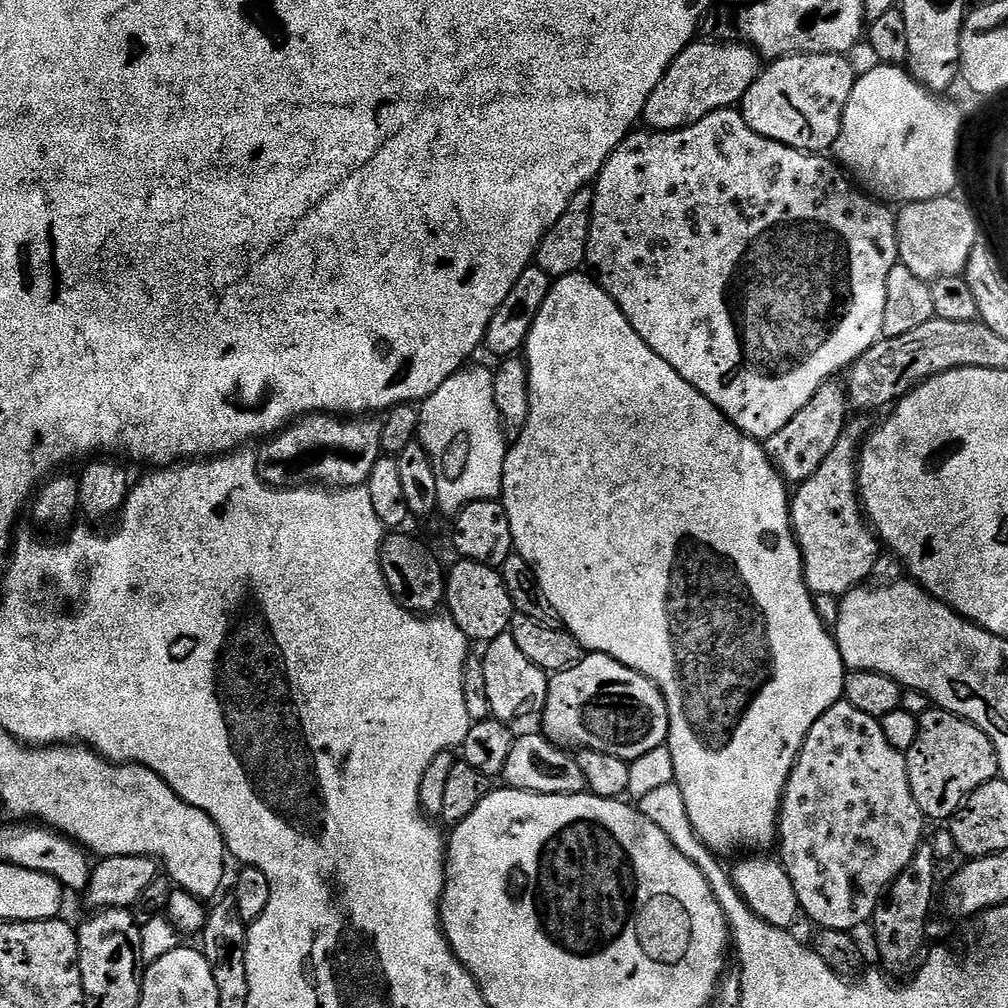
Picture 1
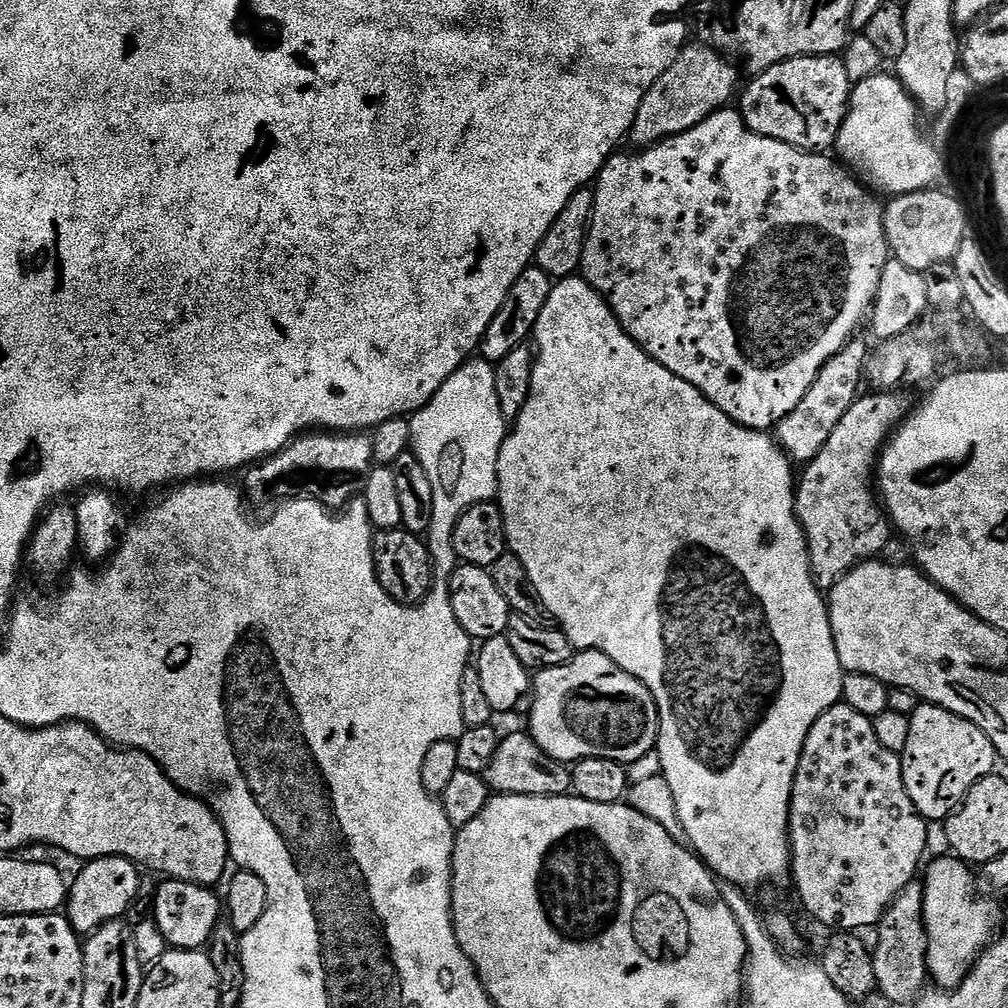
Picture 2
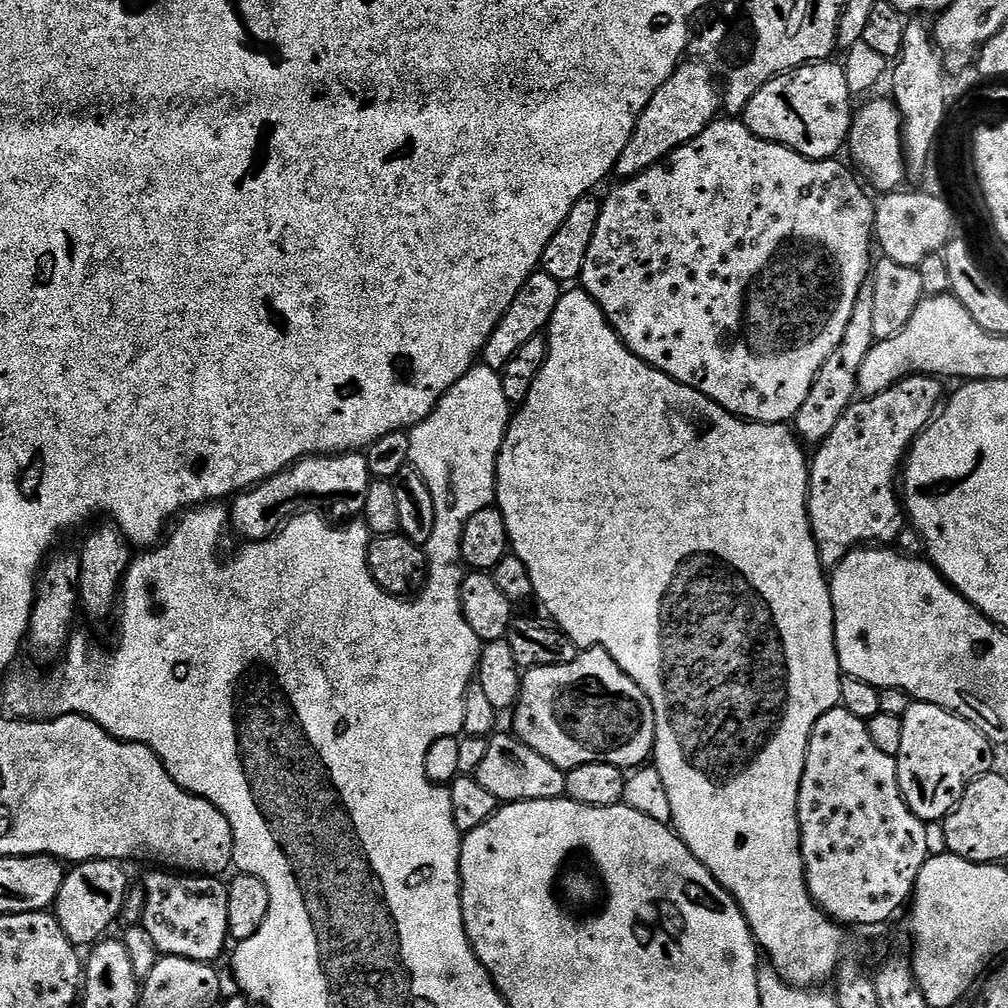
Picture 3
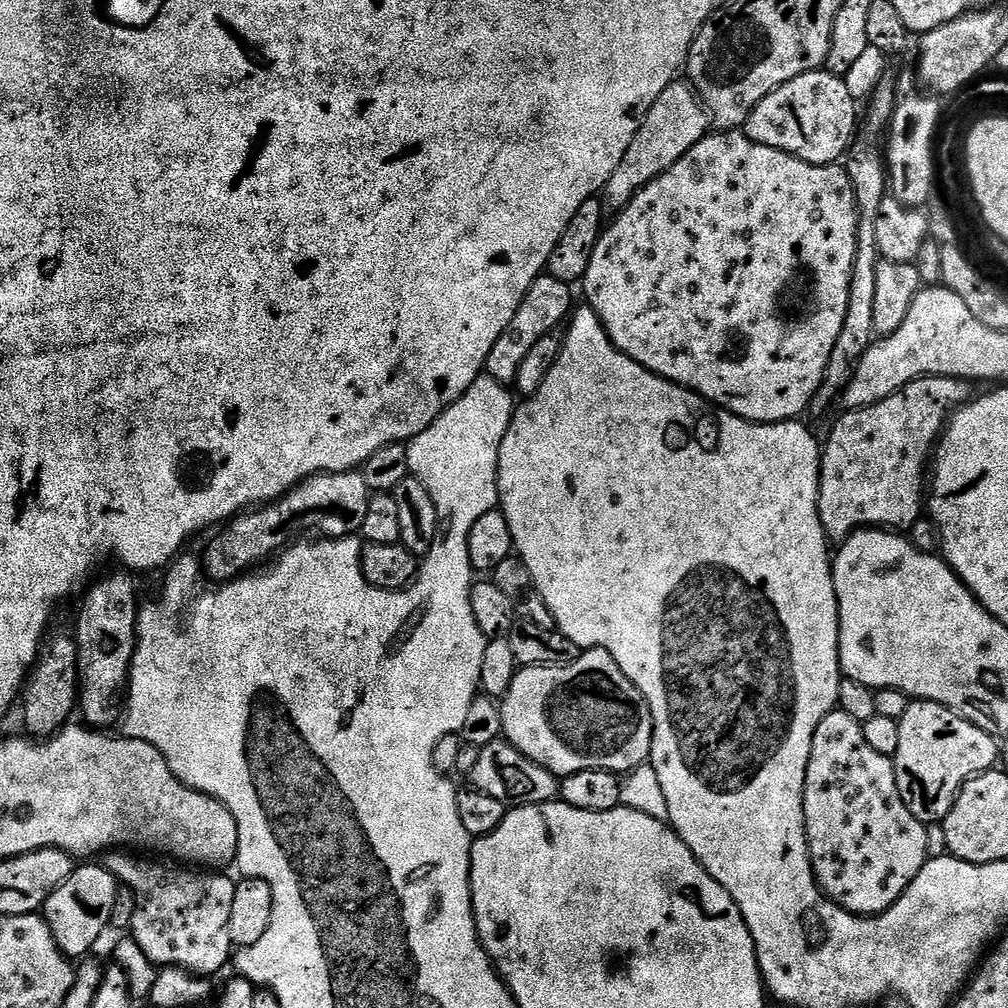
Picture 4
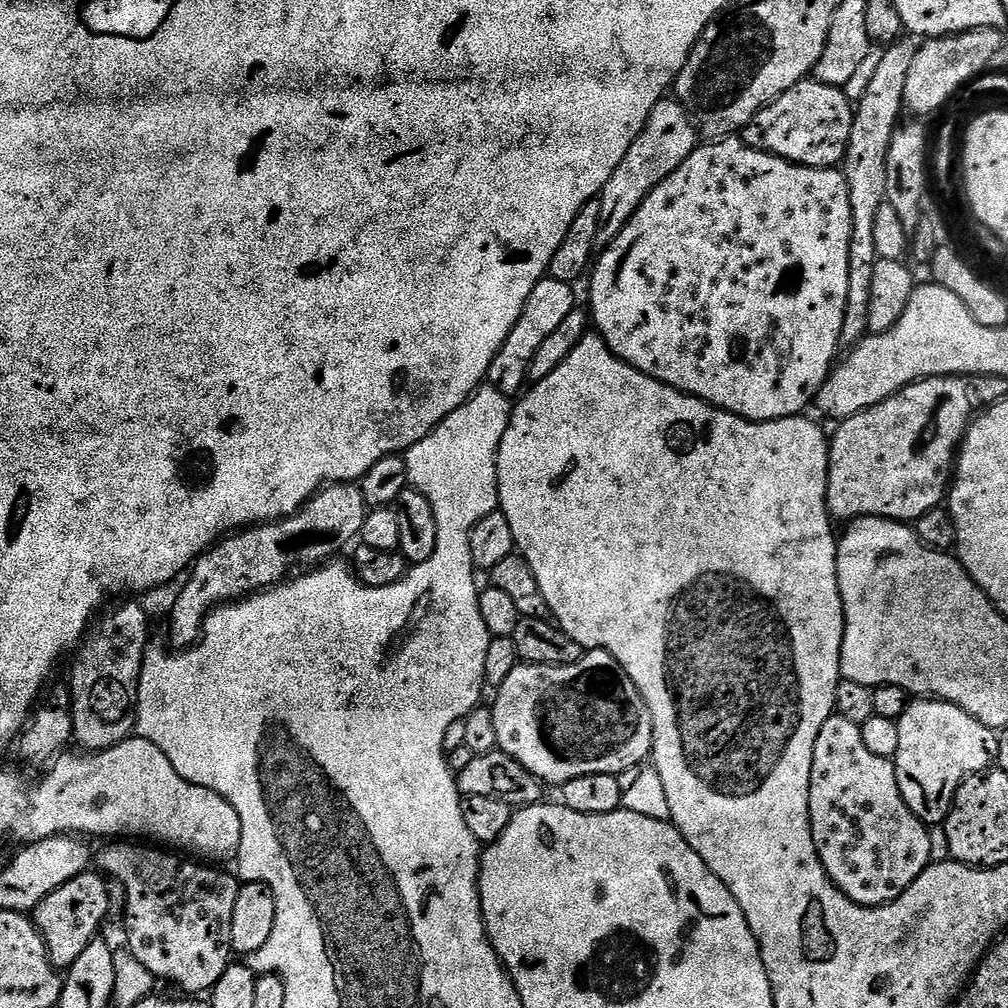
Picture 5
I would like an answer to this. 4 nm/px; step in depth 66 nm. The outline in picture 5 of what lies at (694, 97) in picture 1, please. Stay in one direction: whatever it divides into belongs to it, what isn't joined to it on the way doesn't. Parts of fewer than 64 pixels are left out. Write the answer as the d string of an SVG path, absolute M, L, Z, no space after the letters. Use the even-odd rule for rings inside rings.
M675 98L659 100L638 138L626 150L626 158L618 162L614 174L610 174L610 182L600 190L600 213L598 214L597 249L603 250L618 238L618 234L634 218L638 206L666 178L670 178L690 158L690 154L698 146L698 128L680 101Z

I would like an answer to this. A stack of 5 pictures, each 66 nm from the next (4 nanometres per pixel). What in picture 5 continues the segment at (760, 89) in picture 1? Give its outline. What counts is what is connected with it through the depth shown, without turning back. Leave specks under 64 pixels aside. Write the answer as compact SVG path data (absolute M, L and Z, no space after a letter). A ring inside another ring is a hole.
M809 78L798 82L790 90L786 90L774 102L770 102L744 127L742 139L752 148L769 152L788 160L792 164L801 164L807 168L836 168L846 154L846 146L850 142L850 126L854 104L848 100L843 88L826 86L822 81Z

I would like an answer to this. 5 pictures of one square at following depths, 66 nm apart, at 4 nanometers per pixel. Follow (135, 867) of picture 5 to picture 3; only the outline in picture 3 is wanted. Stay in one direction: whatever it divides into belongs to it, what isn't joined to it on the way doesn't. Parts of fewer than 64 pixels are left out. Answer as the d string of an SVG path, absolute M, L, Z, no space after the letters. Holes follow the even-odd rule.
M152 870L144 880L144 892L148 897L144 900L144 920L142 926L154 942L160 956L177 956L190 958L194 962L212 964L224 952L224 947L230 944L228 935L228 919L226 910L228 901L228 884L223 879L214 876L197 876L181 874L175 870Z

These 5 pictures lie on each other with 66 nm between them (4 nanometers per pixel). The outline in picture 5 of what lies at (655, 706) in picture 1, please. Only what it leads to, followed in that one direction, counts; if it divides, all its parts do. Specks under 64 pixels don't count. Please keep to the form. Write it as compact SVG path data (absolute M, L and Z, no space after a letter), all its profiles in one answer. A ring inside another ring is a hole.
M599 650L585 651L584 657L578 662L566 666L550 666L549 664L526 664L517 663L514 670L510 670L510 678L502 682L502 686L495 689L496 701L490 704L494 714L494 731L498 734L497 749L505 752L514 762L521 764L530 774L534 774L545 785L559 786L570 782L574 778L582 778L582 774L610 774L620 776L624 772L631 773L639 769L651 757L652 754L652 719L650 710L642 698L642 694L634 686L634 682L624 673L622 665L608 652Z

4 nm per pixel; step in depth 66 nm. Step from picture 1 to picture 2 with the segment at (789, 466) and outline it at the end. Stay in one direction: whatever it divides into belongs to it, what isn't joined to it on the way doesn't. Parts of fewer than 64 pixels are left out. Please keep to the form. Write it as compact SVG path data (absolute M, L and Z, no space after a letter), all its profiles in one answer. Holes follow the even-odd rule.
M860 339L849 340L844 349L828 360L818 378L810 386L810 390L806 390L806 398L802 398L802 402L798 402L793 412L786 414L786 418L782 418L776 425L774 429L776 443L783 448L788 459L797 465L810 463L818 454L818 450L826 446L830 434L834 434L838 422L842 422L846 410L850 410L850 406L854 406L854 402L861 395L860 383L864 384L866 380L870 345Z

